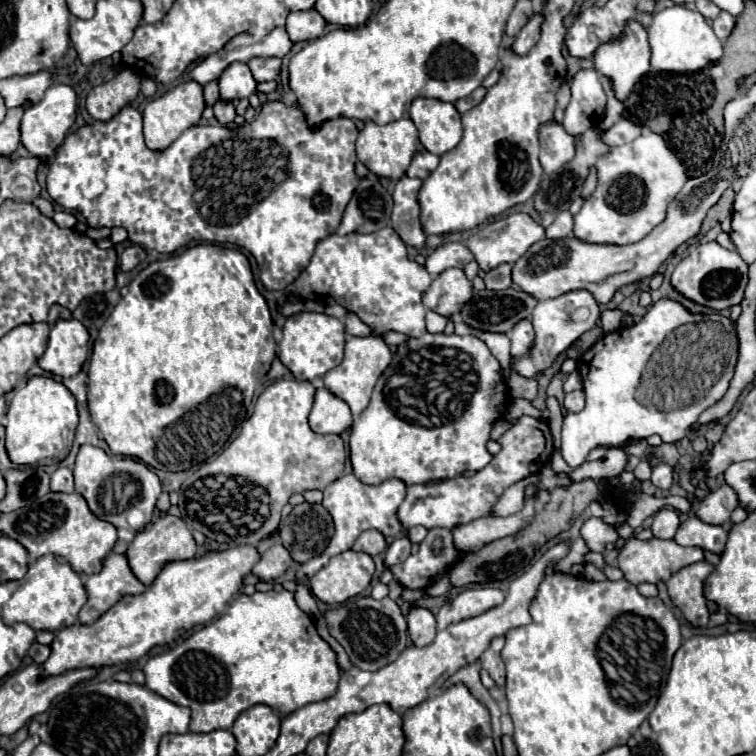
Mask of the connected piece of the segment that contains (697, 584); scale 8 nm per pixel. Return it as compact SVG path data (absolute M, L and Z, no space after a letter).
M699 561L679 569L667 581L671 603L683 613L683 617L693 627L705 627L709 621L709 609L703 597L703 581L711 571L713 571L711 563Z

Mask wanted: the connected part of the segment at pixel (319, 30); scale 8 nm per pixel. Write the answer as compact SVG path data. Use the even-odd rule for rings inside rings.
M297 11L297 13L289 13L287 17L287 33L291 37L293 43L301 43L301 41L311 41L317 39L325 33L325 19L315 11Z

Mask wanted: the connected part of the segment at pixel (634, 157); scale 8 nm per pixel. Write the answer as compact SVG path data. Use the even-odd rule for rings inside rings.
M645 131L627 145L613 147L613 151L597 161L597 189L585 199L581 211L573 217L573 233L581 241L595 245L633 245L641 241L663 217L667 205L677 197L687 181L685 165L659 133Z

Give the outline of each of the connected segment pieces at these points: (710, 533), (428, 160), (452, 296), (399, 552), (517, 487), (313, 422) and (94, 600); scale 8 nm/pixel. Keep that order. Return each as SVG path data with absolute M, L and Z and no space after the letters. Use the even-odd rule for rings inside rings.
M691 515L689 519L685 519L679 525L679 529L675 533L675 541L679 545L689 545L689 547L699 547L703 551L721 553L727 543L727 533L723 527L707 525L703 521L699 521L699 517Z
M421 151L413 157L411 161L411 167L407 169L407 177L419 177L419 179L425 179L429 173L433 173L439 165L439 157L429 153L429 151Z
M447 269L423 293L423 303L435 313L451 317L459 313L459 309L463 309L471 297L473 283L465 277L463 269Z
M405 535L405 537L401 537L401 539L395 539L395 541L387 547L383 567L385 567L385 569L389 569L391 565L397 565L397 563L405 561L405 559L409 557L409 551L411 551L411 543L409 543L407 535Z
M531 475L519 483L515 483L513 487L509 487L503 497L499 499L499 503L493 507L493 515L499 515L499 517L507 517L511 513L517 513L519 509L523 509L523 489L527 483L533 483L533 481L539 481L539 475Z
M315 389L315 401L309 413L309 425L315 433L339 435L351 425L351 419L353 415L345 401L341 401L327 389Z
M109 553L103 569L89 577L87 587L87 603L79 613L79 621L89 625L97 621L105 611L109 611L123 595L139 595L147 587L133 575L129 561L125 555Z

